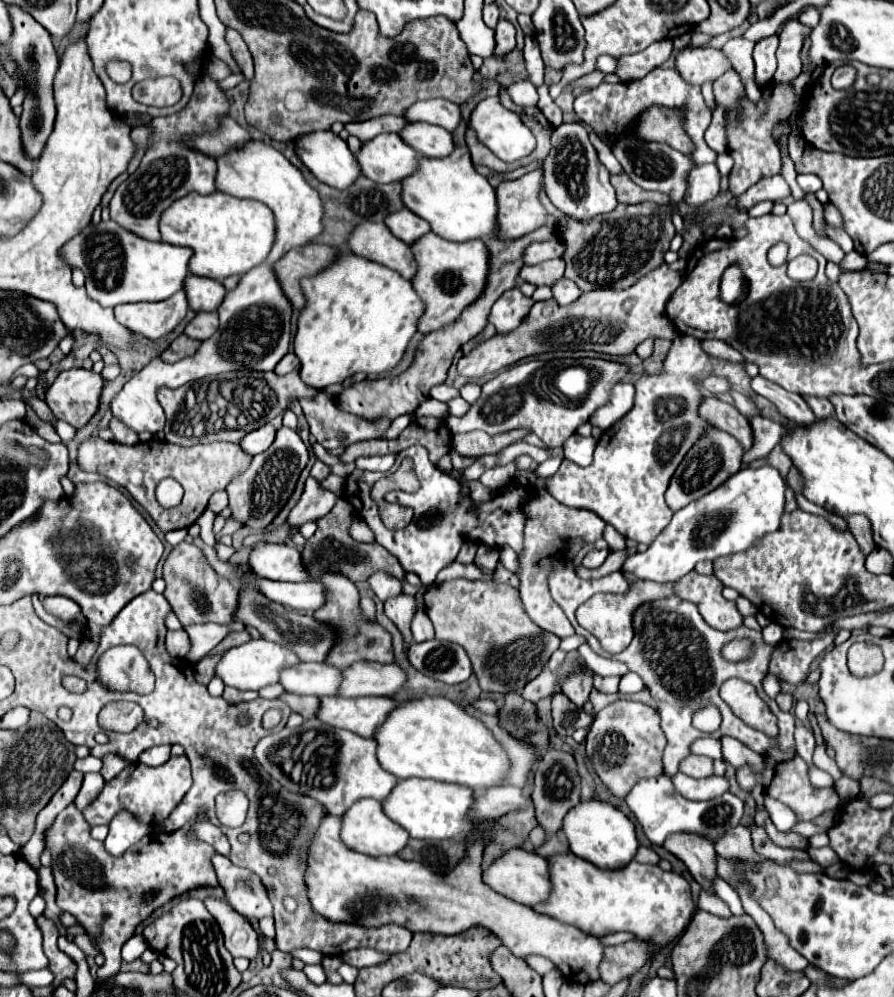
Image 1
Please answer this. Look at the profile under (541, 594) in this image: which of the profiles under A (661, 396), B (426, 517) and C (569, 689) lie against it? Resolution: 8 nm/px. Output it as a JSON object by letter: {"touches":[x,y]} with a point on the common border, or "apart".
{"A":{"touches":[571,506]},"B":{"touches":[525,523]},"C":"apart"}

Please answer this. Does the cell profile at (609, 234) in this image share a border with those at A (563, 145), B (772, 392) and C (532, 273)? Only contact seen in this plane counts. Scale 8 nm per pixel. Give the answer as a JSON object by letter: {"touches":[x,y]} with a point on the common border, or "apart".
{"A":{"touches":[591,218]},"B":"apart","C":{"touches":[565,266]}}

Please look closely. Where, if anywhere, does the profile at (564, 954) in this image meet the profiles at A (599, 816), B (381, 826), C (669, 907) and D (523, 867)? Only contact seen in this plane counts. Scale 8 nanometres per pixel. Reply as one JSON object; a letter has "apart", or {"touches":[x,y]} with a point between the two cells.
{"A":"apart","B":{"touches":[356,850]},"C":{"touches":[566,923]},"D":{"touches":[503,895]}}

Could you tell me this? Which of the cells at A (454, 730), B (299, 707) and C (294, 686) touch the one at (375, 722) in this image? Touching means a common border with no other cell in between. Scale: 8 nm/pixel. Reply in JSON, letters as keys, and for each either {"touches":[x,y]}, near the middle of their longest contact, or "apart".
{"A":{"touches":[386,719]},"B":{"touches":[318,708]},"C":{"touches":[330,696]}}

